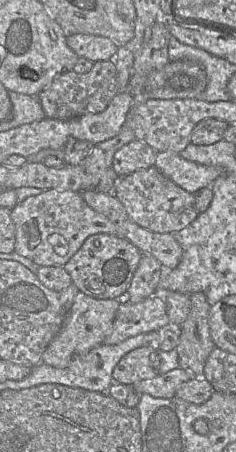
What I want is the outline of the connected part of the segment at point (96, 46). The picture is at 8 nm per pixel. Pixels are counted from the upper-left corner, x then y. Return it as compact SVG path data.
M72 34L67 36L68 46L78 57L92 62L114 60L119 46L109 38L91 34Z

